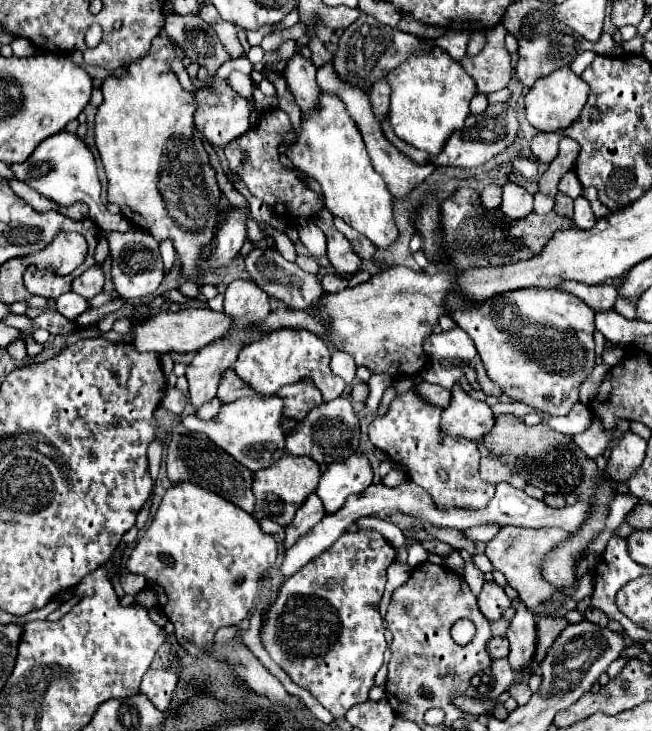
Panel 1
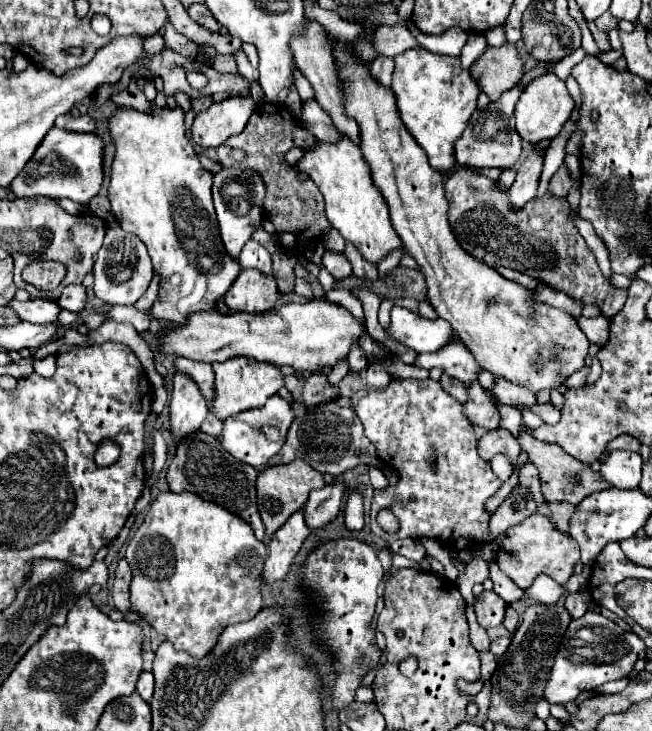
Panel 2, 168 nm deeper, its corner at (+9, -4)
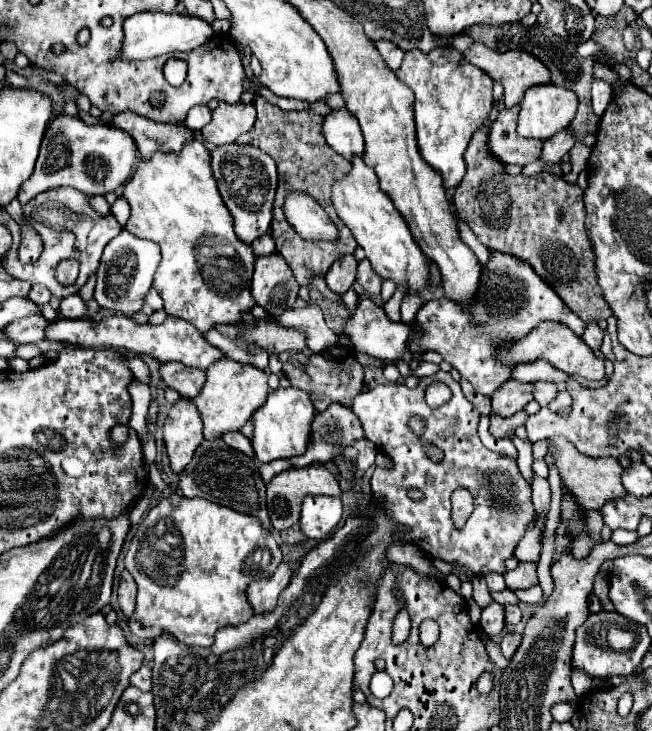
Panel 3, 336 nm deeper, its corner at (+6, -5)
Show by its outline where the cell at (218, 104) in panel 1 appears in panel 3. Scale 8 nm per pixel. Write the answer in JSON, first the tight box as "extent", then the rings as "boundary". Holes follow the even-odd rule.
{"extent":[201,102,255,146],"boundary":[[[219,102],[219,106],[213,110],[213,118],[207,126],[201,128],[203,142],[207,146],[221,146],[231,144],[239,134],[245,134],[251,130],[255,122],[255,106],[253,102],[237,102],[237,104],[225,104]]]}

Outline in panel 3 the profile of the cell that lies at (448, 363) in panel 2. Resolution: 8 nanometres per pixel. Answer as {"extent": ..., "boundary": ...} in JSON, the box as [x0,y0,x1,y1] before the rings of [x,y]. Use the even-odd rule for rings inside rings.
{"extent":[411,252,586,396],"boundary":[[[491,252],[489,262],[483,266],[483,276],[481,276],[481,288],[479,294],[475,298],[475,304],[471,308],[463,308],[447,298],[441,300],[431,300],[425,302],[423,308],[417,312],[417,322],[423,328],[423,336],[417,338],[411,344],[411,352],[423,352],[423,350],[433,350],[437,354],[441,354],[441,358],[445,362],[449,362],[465,380],[469,380],[473,384],[473,388],[479,394],[491,396],[503,382],[507,382],[509,374],[511,374],[511,364],[501,364],[495,362],[495,344],[497,342],[507,342],[507,340],[517,340],[523,338],[525,334],[529,334],[537,322],[541,320],[555,320],[555,322],[563,322],[567,324],[575,334],[583,334],[586,324],[571,310],[567,310],[567,304],[555,294],[555,290],[551,290],[551,286],[547,286],[537,274],[535,270],[531,270],[531,266],[527,262],[519,262],[519,258],[509,256],[509,254],[499,254],[499,252]]]}

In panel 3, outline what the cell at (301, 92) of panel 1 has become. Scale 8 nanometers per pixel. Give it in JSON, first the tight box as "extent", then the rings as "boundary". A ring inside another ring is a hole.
{"extent":[323,110,363,160],"boundary":[[[333,110],[323,120],[323,136],[325,142],[343,158],[351,160],[351,154],[363,154],[363,136],[359,130],[359,122],[349,110]]]}

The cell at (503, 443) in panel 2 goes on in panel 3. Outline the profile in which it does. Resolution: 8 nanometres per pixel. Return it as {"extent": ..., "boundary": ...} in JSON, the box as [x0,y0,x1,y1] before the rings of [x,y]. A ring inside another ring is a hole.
{"extent":[489,412,527,440],"boundary":[[[525,412],[513,414],[513,418],[495,418],[495,414],[493,414],[491,416],[489,432],[491,432],[493,438],[509,438],[511,440],[515,436],[517,426],[521,426],[525,420],[527,420],[527,414]]]}

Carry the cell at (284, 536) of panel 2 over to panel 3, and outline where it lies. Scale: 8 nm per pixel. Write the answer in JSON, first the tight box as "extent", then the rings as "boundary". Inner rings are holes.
{"extent":[247,560,293,614],"boundary":[[[283,560],[277,566],[273,576],[251,582],[251,586],[247,588],[247,598],[249,598],[255,614],[261,614],[261,612],[267,612],[267,610],[275,608],[275,602],[277,602],[281,590],[287,588],[291,576],[293,576],[293,570],[291,570],[289,562]]]}

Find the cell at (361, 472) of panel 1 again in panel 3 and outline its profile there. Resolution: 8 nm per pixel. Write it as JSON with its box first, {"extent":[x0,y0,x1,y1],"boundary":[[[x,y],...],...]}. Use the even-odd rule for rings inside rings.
{"extent":[301,496,341,540],"boundary":[[[307,496],[301,510],[301,532],[307,538],[323,540],[333,532],[341,520],[341,498],[333,496]]]}

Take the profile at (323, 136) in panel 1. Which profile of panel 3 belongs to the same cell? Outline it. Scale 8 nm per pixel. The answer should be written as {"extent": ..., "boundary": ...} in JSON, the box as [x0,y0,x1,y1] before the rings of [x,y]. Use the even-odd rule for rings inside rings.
{"extent":[331,156,429,292],"boundary":[[[353,156],[351,170],[341,180],[333,182],[331,192],[331,202],[337,210],[337,216],[351,230],[357,246],[365,250],[373,270],[381,278],[391,278],[395,284],[407,282],[409,292],[421,290],[429,278],[429,260],[415,244],[405,220],[395,210],[393,202],[387,198],[387,194],[381,192],[375,172],[367,168],[359,156]]]}

